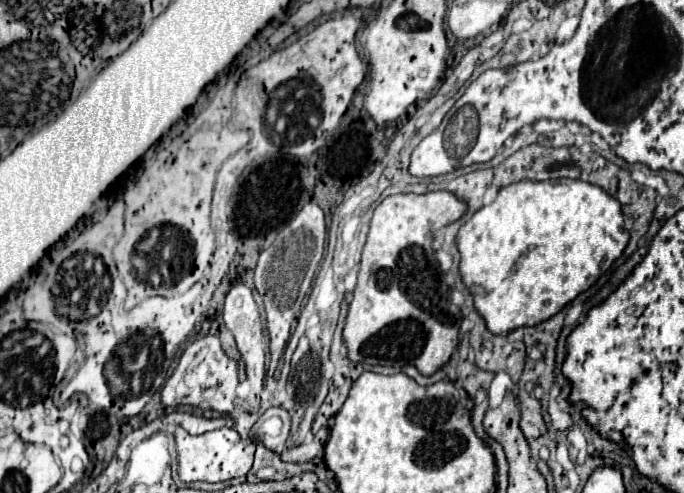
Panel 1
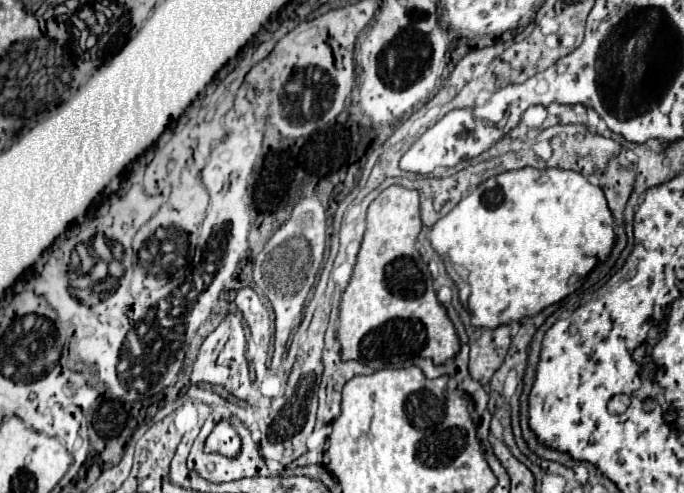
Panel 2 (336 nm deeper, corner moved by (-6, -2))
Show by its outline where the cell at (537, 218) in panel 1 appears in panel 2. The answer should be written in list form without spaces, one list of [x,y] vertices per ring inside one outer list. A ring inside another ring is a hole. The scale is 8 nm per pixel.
[[[524,167],[524,169],[516,169],[516,171],[506,171],[502,175],[490,177],[488,181],[484,181],[482,185],[478,185],[474,191],[470,191],[446,217],[442,217],[430,231],[430,241],[432,247],[440,253],[448,275],[452,277],[452,281],[458,285],[460,289],[460,303],[464,305],[464,309],[470,311],[472,315],[472,323],[476,327],[486,327],[486,329],[496,329],[500,325],[508,325],[512,321],[522,321],[526,317],[534,317],[536,313],[544,311],[546,307],[562,301],[564,297],[570,295],[570,277],[576,273],[578,277],[586,277],[600,261],[604,261],[614,243],[616,243],[616,235],[614,235],[614,219],[612,213],[608,209],[606,197],[602,193],[602,189],[598,185],[592,185],[584,175],[576,173],[576,171],[564,171],[564,169],[534,169],[534,167]]]

